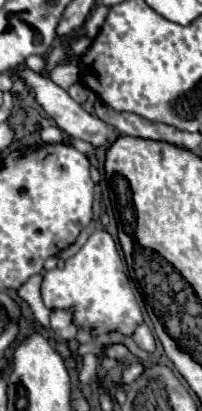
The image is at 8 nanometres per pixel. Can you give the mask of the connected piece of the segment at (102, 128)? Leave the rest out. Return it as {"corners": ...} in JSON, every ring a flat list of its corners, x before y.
{"corners":[[18,66,16,74,22,76,22,78,26,80,26,84,36,92,38,104,56,120,58,128,64,130,66,134,70,134,72,138,86,140,86,142,90,142,90,144,94,144,94,146,110,146,110,144,114,144,114,142,122,136,116,128,112,128,110,124,106,124,106,122,100,120,98,116,84,112,84,110,80,108,80,104,74,102,74,100,68,96,68,92,62,90,60,86,56,86,48,76,42,76,42,74,38,74,38,72,32,72,32,70,24,68,24,66]]}

